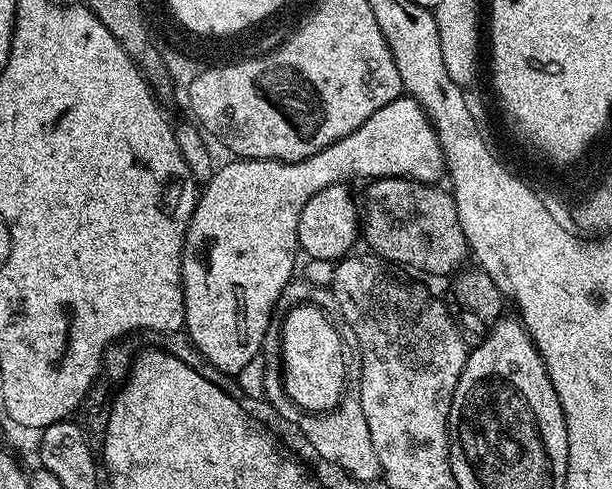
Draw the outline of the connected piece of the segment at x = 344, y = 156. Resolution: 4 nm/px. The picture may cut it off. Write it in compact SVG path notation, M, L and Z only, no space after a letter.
M407 96L390 100L390 104L386 104L386 108L378 108L378 112L374 112L374 116L370 116L370 120L366 120L366 124L362 124L362 128L354 128L354 132L350 132L350 136L322 148L322 152L318 152L301 162L279 162L273 158L246 158L231 161L226 163L221 170L219 167L213 173L211 180L203 183L202 193L196 198L196 207L190 216L190 224L184 237L184 253L180 256L180 282L184 285L184 330L188 339L196 345L200 355L211 366L218 368L223 374L233 376L240 375L242 368L246 368L246 364L250 364L250 360L254 360L261 353L266 332L273 325L272 309L275 308L276 301L278 303L281 301L286 284L292 281L294 277L292 269L296 266L296 254L298 255L296 229L298 228L298 220L302 216L302 208L306 208L306 200L310 200L310 196L322 192L322 188L351 183L351 178L364 178L363 180L411 178L417 182L436 184L441 181L440 178L446 170L444 153L440 147L436 130L432 127L432 121L426 116L424 109L413 98Z

